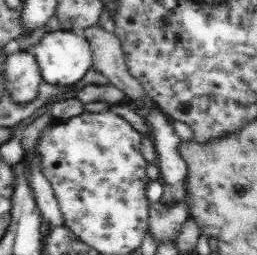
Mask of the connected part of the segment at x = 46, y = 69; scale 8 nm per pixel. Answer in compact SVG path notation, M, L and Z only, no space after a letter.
M71 30L46 32L39 43L30 49L37 59L42 79L50 85L70 87L93 69L93 51L83 34Z

